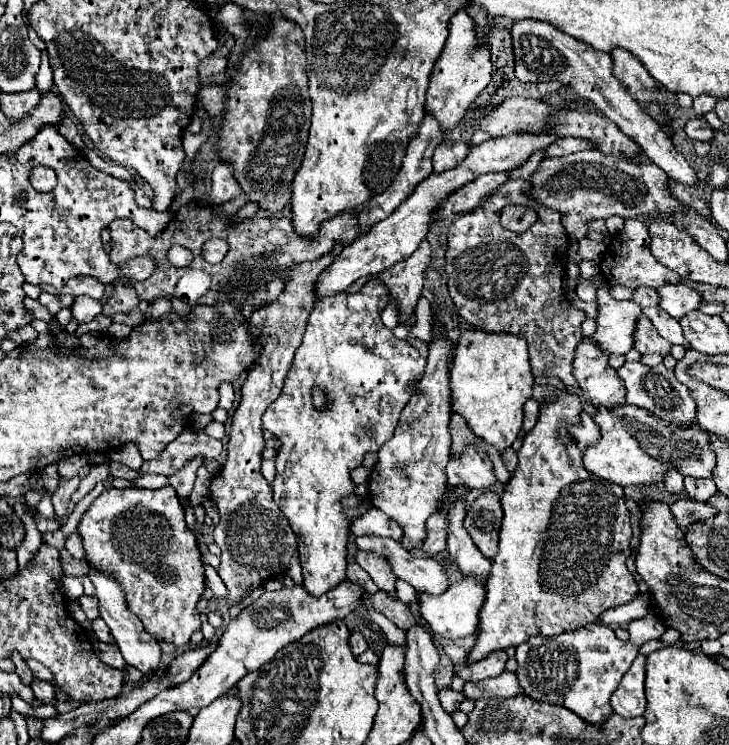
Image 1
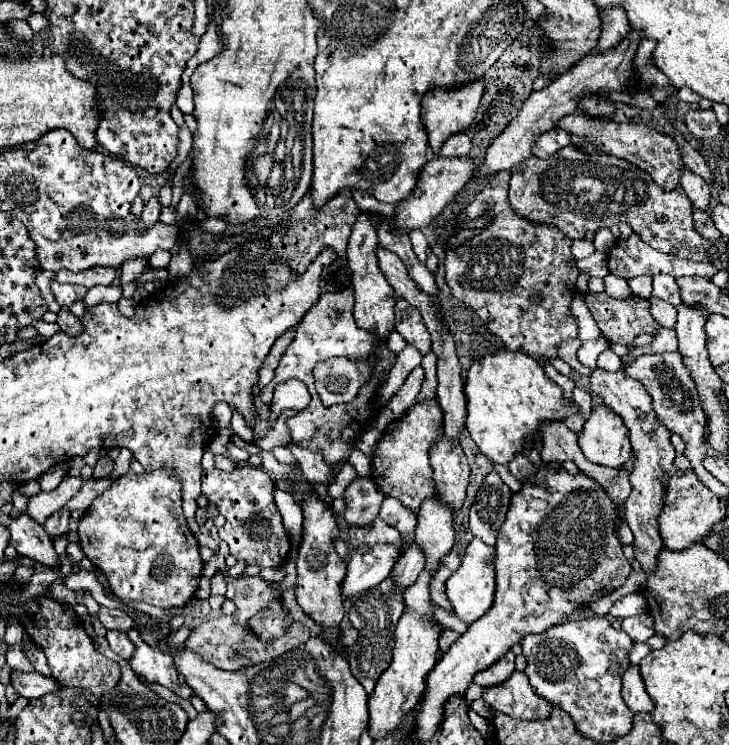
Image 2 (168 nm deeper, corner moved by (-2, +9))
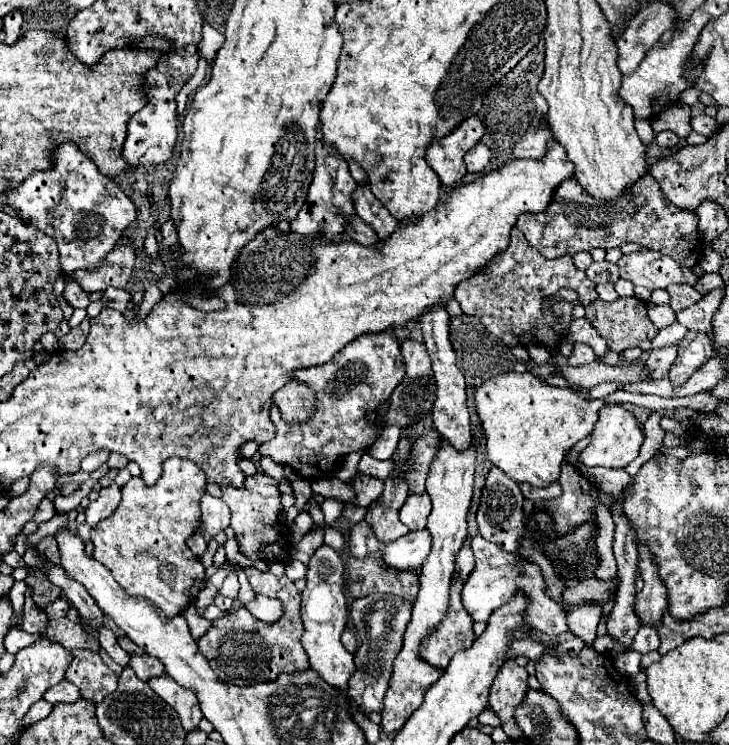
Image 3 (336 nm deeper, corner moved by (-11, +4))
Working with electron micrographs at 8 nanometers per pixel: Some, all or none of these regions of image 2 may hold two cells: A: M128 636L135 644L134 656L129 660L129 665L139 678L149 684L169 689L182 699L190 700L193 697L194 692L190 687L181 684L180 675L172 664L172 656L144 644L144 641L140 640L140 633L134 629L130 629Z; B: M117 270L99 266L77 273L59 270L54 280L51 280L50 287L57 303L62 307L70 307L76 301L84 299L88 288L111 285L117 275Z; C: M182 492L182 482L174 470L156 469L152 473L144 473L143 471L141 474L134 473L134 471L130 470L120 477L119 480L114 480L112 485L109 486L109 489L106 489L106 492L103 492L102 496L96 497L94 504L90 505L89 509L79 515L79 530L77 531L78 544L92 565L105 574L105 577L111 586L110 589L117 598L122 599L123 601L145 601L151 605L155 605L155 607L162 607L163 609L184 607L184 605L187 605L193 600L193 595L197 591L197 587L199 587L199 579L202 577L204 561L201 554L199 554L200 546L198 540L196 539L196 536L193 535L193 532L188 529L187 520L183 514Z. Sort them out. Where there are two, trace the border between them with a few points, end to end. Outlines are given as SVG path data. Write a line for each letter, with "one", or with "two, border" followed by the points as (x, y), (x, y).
A: one
B: two, border (54, 280), (81, 285), (87, 288)
C: one

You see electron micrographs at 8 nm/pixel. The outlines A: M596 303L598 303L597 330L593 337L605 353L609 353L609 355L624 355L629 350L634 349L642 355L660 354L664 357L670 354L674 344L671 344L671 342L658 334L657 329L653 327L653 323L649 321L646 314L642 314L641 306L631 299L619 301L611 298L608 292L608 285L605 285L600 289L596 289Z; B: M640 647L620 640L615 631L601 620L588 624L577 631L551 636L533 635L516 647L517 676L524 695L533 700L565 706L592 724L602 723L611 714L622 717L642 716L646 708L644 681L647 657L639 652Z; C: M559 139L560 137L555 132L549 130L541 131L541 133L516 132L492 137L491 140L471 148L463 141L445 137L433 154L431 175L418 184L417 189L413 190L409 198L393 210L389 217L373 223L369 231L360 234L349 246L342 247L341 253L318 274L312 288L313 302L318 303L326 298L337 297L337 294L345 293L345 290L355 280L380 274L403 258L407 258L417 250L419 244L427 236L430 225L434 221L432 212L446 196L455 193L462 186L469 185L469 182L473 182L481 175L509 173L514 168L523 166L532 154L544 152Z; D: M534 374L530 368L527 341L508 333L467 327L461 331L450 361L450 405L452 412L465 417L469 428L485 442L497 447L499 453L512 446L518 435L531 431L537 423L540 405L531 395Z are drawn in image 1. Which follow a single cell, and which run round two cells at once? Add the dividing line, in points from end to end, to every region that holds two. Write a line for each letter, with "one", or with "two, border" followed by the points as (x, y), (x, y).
A: two, border (641, 312), (633, 333), (634, 348)
B: two, border (639, 652), (618, 682), (616, 688), (610, 694), (609, 704), (613, 712)
C: two, border (470, 147), (466, 156), (455, 166), (439, 173), (431, 173)
D: two, border (531, 398), (522, 406), (522, 431)

